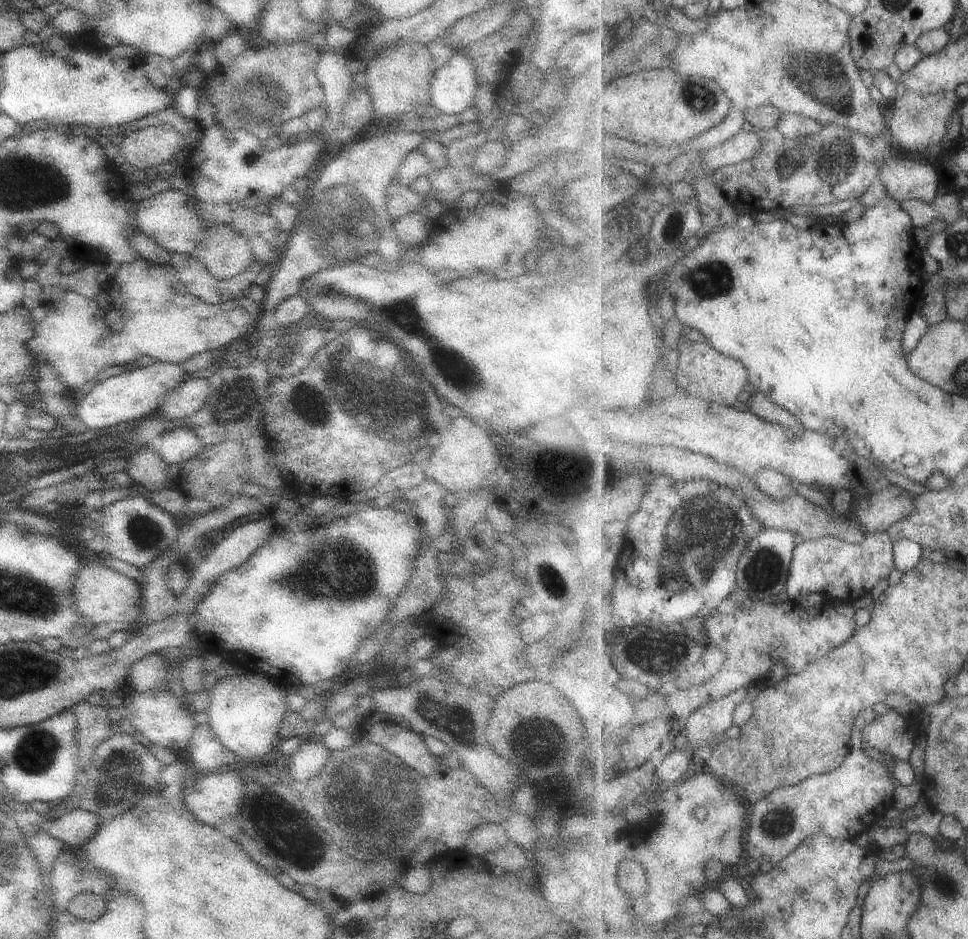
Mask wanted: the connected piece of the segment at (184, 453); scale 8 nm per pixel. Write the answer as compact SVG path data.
M186 425L176 427L157 441L159 453L170 464L184 464L194 458L201 450L204 450L205 442L196 434L196 431Z

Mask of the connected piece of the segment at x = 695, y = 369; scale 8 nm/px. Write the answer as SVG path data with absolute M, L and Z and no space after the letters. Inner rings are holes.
M686 342L680 344L682 356L680 356L680 372L678 372L678 382L692 394L698 394L700 398L710 402L720 403L721 405L740 406L738 398L748 384L748 368L722 352L718 352L714 346L708 342Z

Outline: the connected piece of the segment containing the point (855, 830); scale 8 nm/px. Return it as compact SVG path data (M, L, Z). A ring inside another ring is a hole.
M864 748L853 749L853 751L846 757L844 764L836 768L836 770L832 770L832 772L828 772L828 774L812 776L812 778L804 780L804 782L802 782L802 784L798 784L798 786L788 786L788 788L784 786L784 788L780 788L780 790L776 790L776 792L772 792L772 794L770 794L768 798L764 798L762 802L754 804L754 808L752 808L754 814L751 815L751 825L749 830L750 857L758 860L758 862L762 862L763 860L770 862L774 868L789 854L792 854L805 840L808 840L808 838L818 833L827 834L835 839L853 841L867 840L868 834L872 832L876 824L878 824L879 821L885 821L889 810L894 807L894 790L896 790L896 784L894 784L894 780L892 780L892 776L890 776L890 772L888 772L888 768L884 765L884 762L881 759L876 760L872 758L872 756L869 756Z

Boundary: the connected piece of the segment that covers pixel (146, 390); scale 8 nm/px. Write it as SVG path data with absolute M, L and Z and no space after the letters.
M155 361L146 367L135 367L134 370L104 379L94 390L84 390L82 393L84 396L76 394L75 411L86 426L96 430L121 425L128 421L140 421L141 418L158 413L168 394L187 382L189 373L178 363L162 361Z

